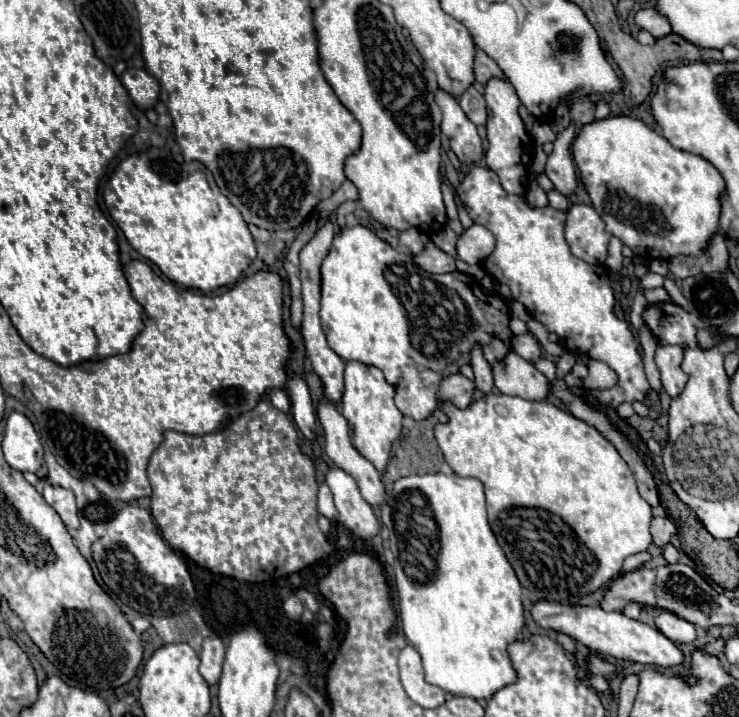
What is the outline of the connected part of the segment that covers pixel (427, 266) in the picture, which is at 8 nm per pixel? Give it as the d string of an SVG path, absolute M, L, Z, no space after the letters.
M432 241L426 245L426 249L414 257L416 265L422 267L428 273L452 273L456 271L456 261L452 255L444 253L442 249L438 249Z

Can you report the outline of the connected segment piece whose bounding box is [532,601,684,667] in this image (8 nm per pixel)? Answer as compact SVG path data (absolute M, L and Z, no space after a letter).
M538 601L532 607L532 617L540 627L562 631L572 639L580 641L582 645L586 645L590 651L610 655L614 659L642 663L642 665L656 665L656 667L674 667L684 663L684 653L670 639L666 639L658 629L628 619L624 613L602 611L598 605L578 607L578 605L560 605L552 601Z

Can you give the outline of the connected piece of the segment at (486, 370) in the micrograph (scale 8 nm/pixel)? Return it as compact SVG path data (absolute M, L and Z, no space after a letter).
M476 347L472 351L472 369L474 369L474 375L476 375L476 389L480 393L492 393L494 391L494 381L492 381L492 369L488 365L488 361L484 359L484 355L480 353L480 347Z

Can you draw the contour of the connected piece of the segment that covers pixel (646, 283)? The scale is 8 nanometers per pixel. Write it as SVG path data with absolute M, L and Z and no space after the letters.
M650 271L640 279L640 287L642 287L642 289L662 287L662 283L664 283L664 277L662 277L662 275L656 275L656 273L650 273Z

